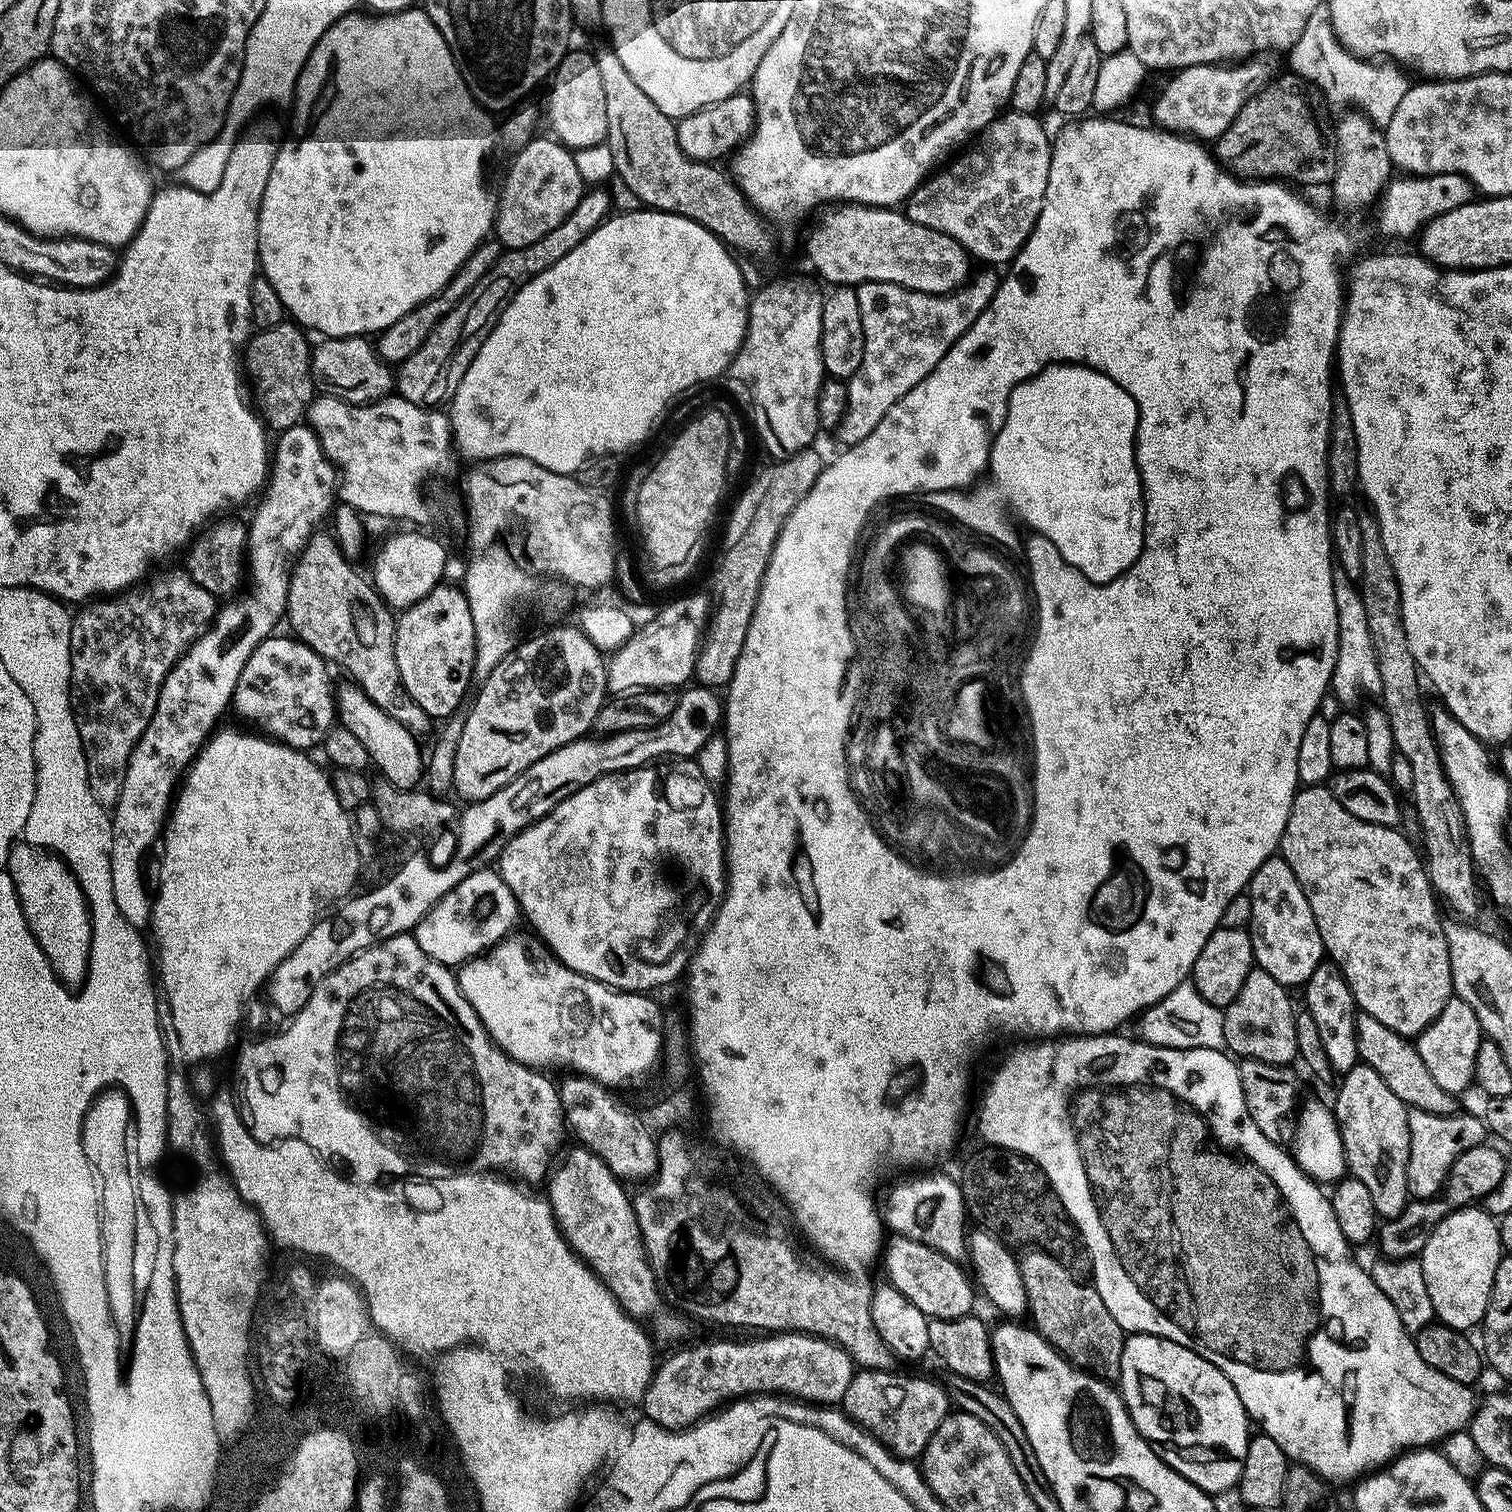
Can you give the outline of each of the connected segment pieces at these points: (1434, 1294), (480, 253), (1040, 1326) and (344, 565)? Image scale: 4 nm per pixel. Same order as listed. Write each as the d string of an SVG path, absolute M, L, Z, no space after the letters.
M1483 1207L1457 1208L1433 1226L1418 1253L1418 1259L1435 1319L1439 1323L1457 1328L1460 1332L1468 1332L1483 1321L1501 1255L1497 1217L1485 1212Z
M489 238L483 244L479 244L474 250L474 254L470 254L470 258L466 258L464 265L456 271L454 278L450 278L450 282L446 282L443 292L422 302L410 314L398 318L398 322L394 322L375 337L376 353L389 366L404 364L406 358L410 358L410 354L414 354L414 350L418 350L418 346L422 346L422 342L426 342L426 338L430 338L434 326L438 326L438 322L442 322L442 318L446 318L446 314L450 314L450 310L454 310L454 306L458 306L458 302L462 302L462 298L466 298L466 294L470 294L470 290L474 290L474 286L478 286L478 282L482 282L482 278L492 269L494 262L498 262L501 251L502 245L495 238Z
M1039 1250L1025 1252L1028 1253L1025 1256L1021 1255L1019 1261L1022 1283L1026 1285L1026 1294L1028 1295L1027 1315L1032 1316L1031 1327L1035 1328L1043 1340L1054 1345L1057 1352L1068 1359L1070 1363L1075 1364L1077 1368L1083 1368L1085 1372L1101 1378L1119 1377L1126 1333L1123 1328L1118 1326L1118 1322L1114 1322L1114 1314L1110 1314L1110 1310L1106 1310L1106 1302L1102 1302L1095 1287L1091 1283L1077 1278L1071 1268L1067 1268L1065 1264L1055 1260L1050 1253Z
M317 530L313 532L312 539L308 541L307 546L301 555L296 557L296 563L292 565L292 575L288 577L288 611L286 613L286 624L293 628L291 631L294 633L295 639L301 640L306 646L310 646L320 657L329 665L341 668L344 672L349 672L351 679L363 690L364 693L371 698L374 706L378 706L386 714L390 714L390 718L398 718L398 722L402 722L412 732L423 734L428 728L430 717L426 710L422 708L418 702L411 699L408 693L405 692L403 684L401 684L398 668L398 658L395 657L395 636L397 617L394 615L393 609L385 604L384 599L380 597L380 593L376 590L376 585L372 583L367 575L364 576L355 568L353 561L345 556L344 549L341 548L339 540L331 531L324 532L325 530Z

